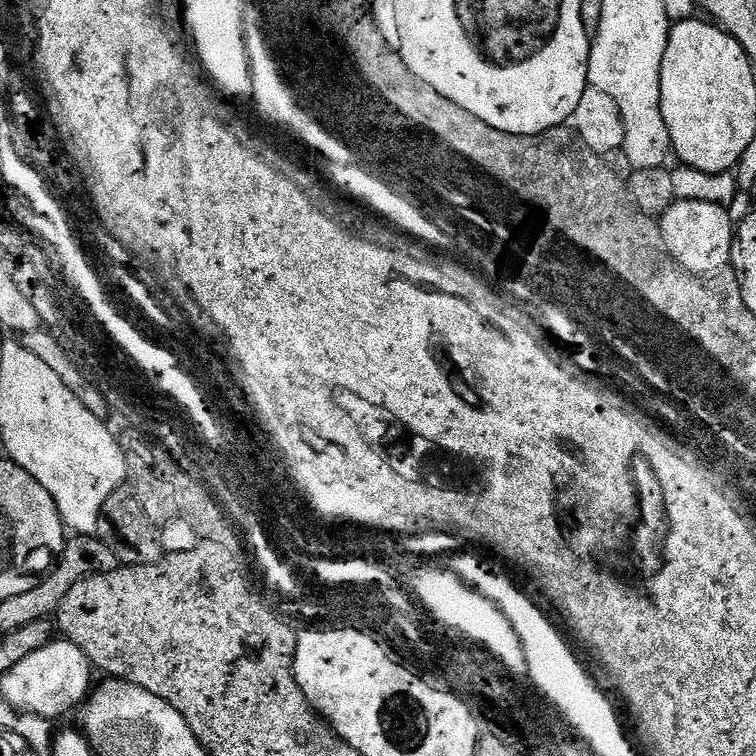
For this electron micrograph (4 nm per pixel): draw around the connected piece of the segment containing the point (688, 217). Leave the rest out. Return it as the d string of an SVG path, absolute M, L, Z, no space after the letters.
M677 200L659 217L658 223L662 238L666 242L666 250L687 272L708 278L729 267L734 225L725 205Z

